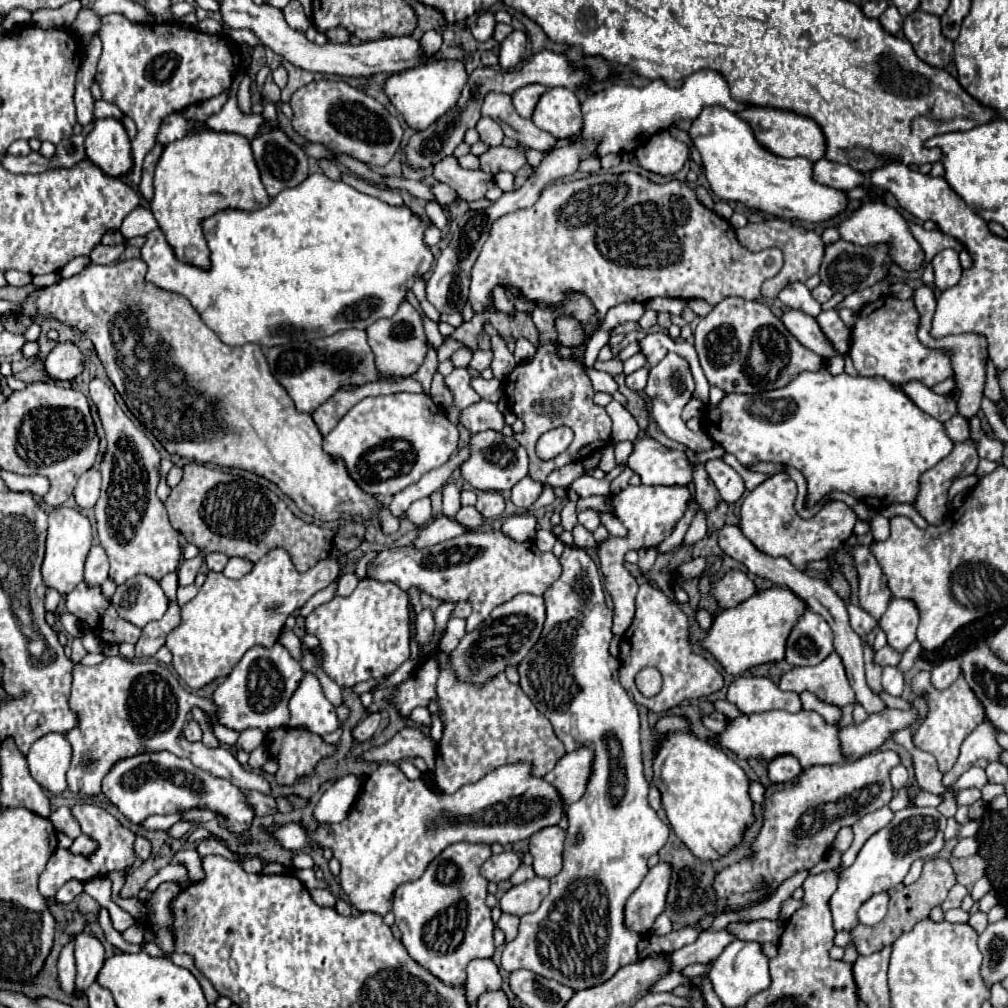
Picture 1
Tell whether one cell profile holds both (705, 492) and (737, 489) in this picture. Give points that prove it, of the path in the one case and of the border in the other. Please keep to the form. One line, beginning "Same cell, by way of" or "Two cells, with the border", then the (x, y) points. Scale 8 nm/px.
Two cells, with the border (703, 464), (705, 470), (708, 472), (708, 477), (710, 477), (710, 479), (714, 482), (714, 485), (716, 485), (717, 490), (720, 492), (723, 501)

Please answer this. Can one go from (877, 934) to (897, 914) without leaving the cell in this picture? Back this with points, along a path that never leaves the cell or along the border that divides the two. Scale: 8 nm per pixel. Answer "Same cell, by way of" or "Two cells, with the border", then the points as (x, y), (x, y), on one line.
Same cell, by way of (886, 925)

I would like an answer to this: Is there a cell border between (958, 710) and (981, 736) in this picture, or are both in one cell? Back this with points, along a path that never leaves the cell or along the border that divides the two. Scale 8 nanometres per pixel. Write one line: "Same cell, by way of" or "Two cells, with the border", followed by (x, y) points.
Two cells, with the border (944, 774), (948, 773), (956, 764), (960, 756), (961, 744), (966, 740), (966, 737), (985, 718)

